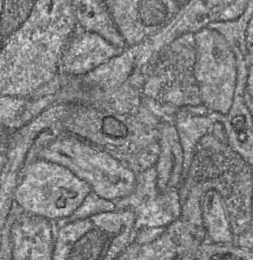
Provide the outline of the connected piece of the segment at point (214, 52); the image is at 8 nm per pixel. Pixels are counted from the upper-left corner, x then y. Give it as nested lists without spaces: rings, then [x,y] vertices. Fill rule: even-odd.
[[[204,28],[194,34],[197,58],[194,76],[200,88],[202,105],[208,110],[226,113],[231,108],[237,85],[236,58],[227,40],[219,32]]]

